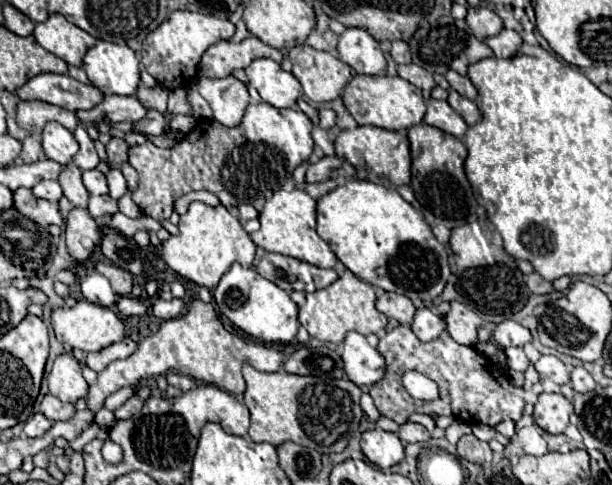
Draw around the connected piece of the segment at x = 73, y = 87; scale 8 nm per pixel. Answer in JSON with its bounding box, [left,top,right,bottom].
[16,73,104,111]

